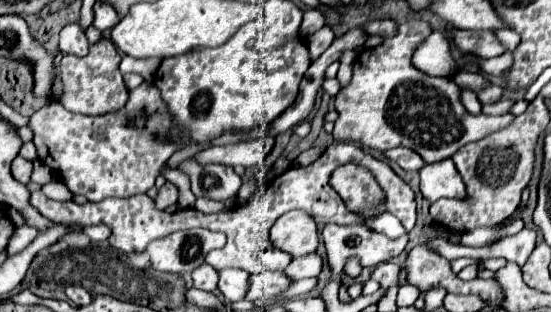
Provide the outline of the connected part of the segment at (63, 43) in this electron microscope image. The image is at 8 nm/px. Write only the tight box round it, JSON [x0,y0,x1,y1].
[60,24,88,56]

